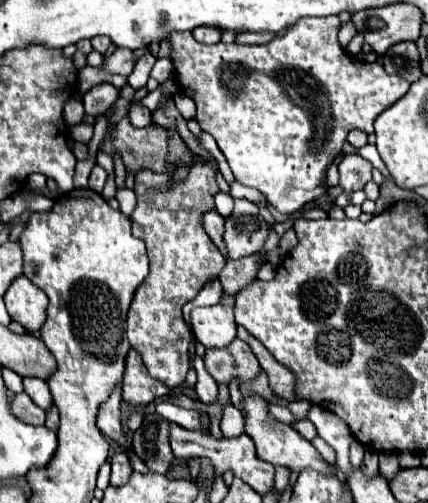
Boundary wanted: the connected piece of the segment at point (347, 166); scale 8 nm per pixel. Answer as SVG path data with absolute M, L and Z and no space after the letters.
M345 154L339 162L339 174L341 182L339 186L343 192L357 192L371 180L371 164L361 158L359 154Z

